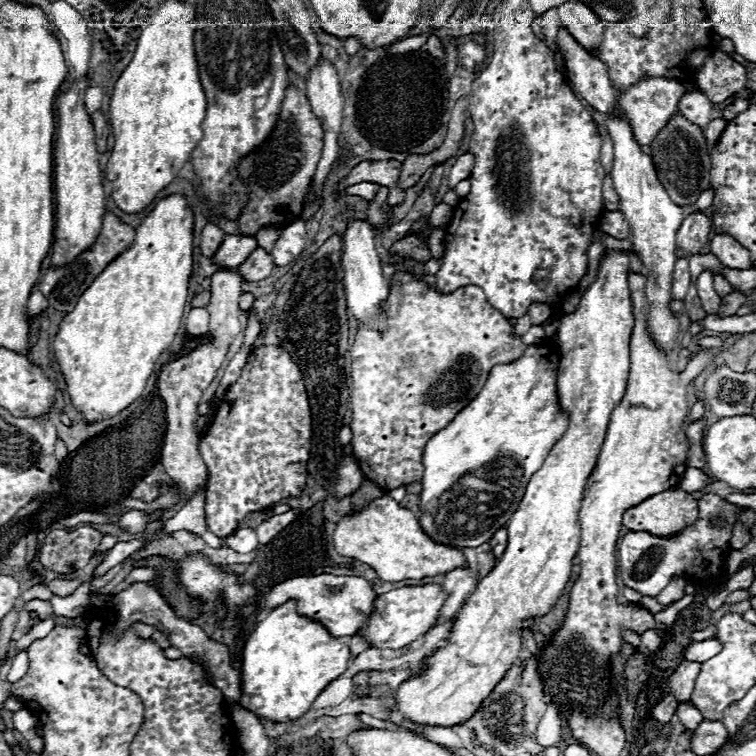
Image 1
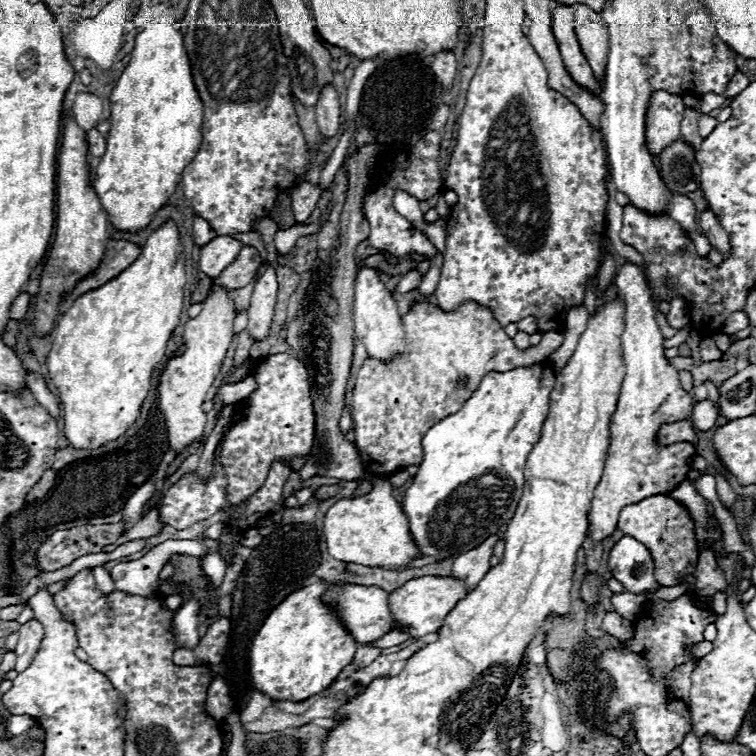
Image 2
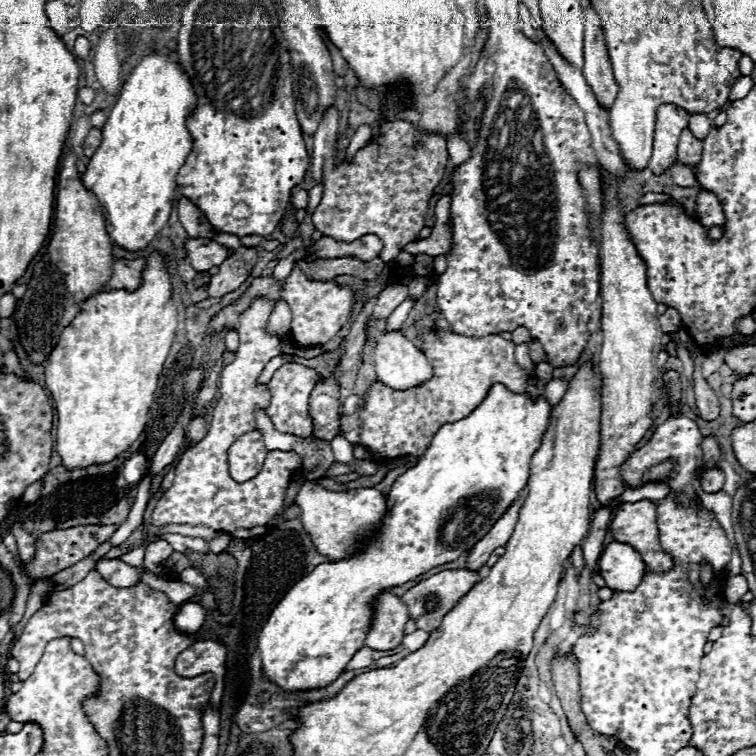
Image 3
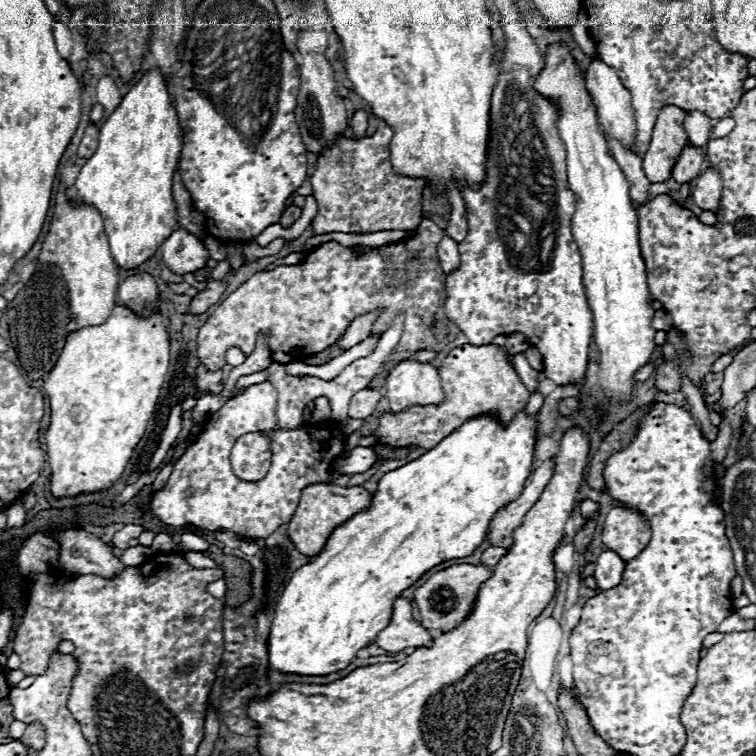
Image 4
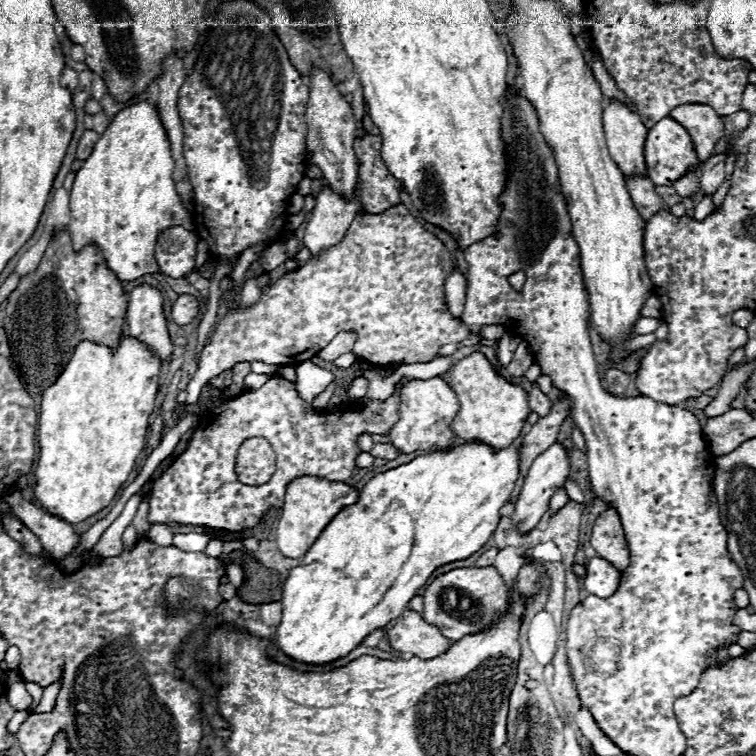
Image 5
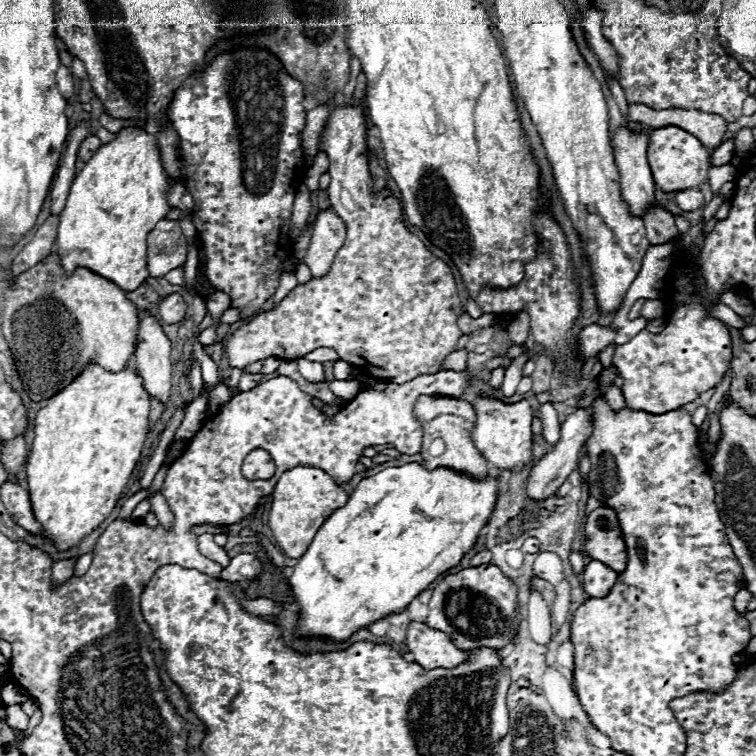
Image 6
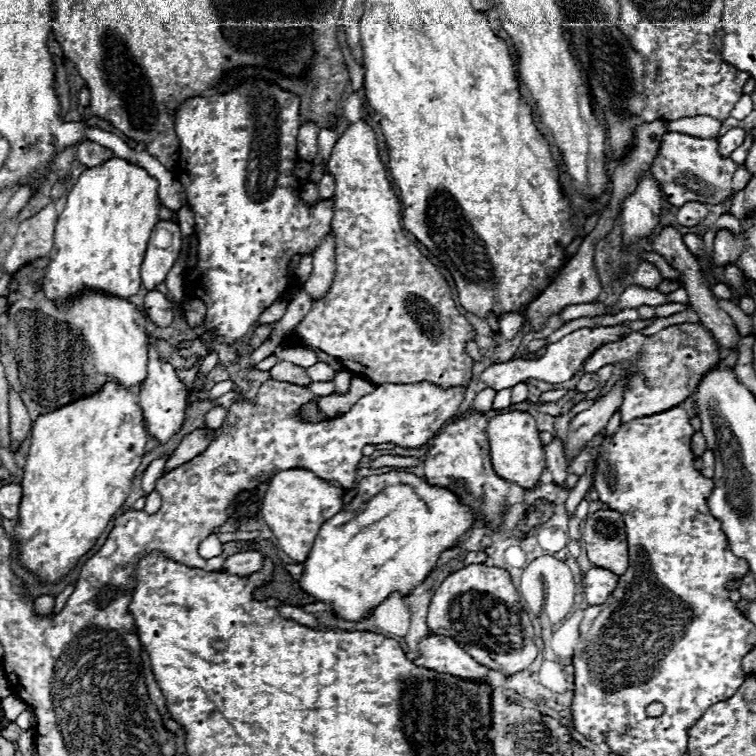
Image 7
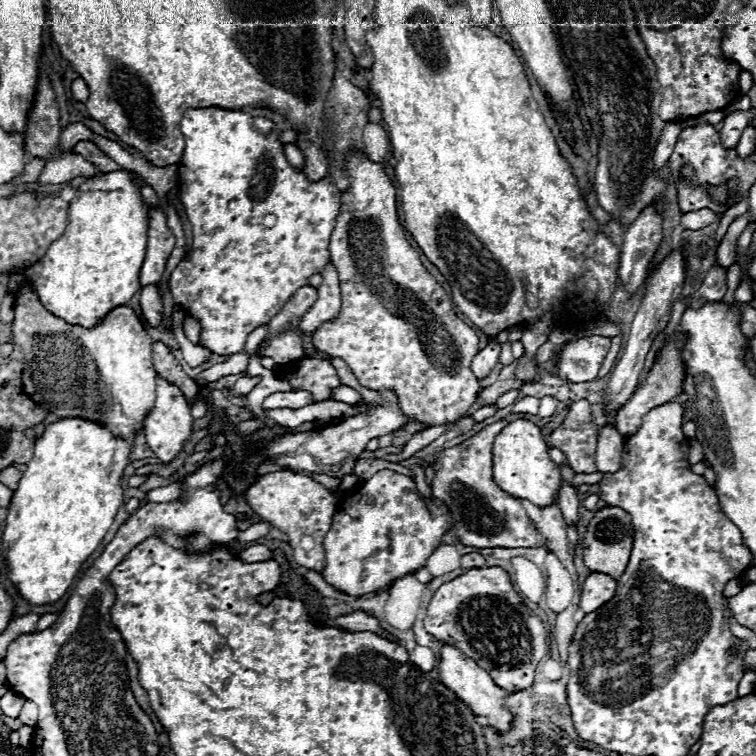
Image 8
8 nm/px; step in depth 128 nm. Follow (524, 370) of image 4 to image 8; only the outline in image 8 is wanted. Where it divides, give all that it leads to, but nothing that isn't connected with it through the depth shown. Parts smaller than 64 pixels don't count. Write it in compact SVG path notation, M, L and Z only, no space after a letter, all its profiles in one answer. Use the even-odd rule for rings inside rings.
M564 482L562 484L562 490L560 490L560 496L558 496L558 508L562 510L562 516L564 516L564 522L568 526L576 526L580 522L580 500L576 498L576 490Z

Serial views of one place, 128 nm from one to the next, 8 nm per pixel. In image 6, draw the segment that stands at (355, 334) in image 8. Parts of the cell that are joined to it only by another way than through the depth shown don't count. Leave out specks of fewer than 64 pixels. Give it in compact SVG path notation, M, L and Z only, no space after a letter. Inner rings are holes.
M340 106L332 110L330 124L324 126L320 136L320 148L328 152L332 176L328 198L332 210L346 222L346 240L340 246L330 272L322 278L312 278L304 286L296 286L280 304L270 312L262 312L244 322L226 342L226 354L232 368L246 368L252 362L266 360L270 356L282 360L300 358L316 348L334 348L338 356L362 358L346 360L352 368L370 374L374 380L404 384L420 374L434 374L442 370L442 362L450 352L456 352L456 344L462 336L458 328L460 298L454 288L454 276L450 268L438 260L426 246L404 226L404 212L400 200L392 190L384 188L374 192L374 180L368 168L366 146L366 120L360 108Z

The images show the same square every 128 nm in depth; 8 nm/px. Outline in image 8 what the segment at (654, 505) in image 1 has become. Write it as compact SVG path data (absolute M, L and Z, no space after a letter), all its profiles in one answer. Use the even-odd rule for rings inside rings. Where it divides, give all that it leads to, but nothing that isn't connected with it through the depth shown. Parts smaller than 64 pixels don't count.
M606 506L594 514L594 518L586 528L586 534L582 540L584 566L590 572L606 572L608 576L614 576L614 580L618 580L624 574L624 568L630 560L632 544L634 544L634 526L632 526L630 514L618 506Z

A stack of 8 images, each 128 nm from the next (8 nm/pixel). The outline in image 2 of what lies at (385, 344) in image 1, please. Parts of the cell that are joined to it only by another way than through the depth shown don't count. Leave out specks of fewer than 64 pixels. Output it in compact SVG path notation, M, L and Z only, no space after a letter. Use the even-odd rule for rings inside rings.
M474 302L462 304L456 312L446 314L442 308L432 304L414 304L412 310L402 320L408 344L408 356L396 360L392 364L384 364L380 360L368 358L358 370L356 386L352 392L352 420L356 432L356 446L362 456L364 470L370 474L388 476L396 472L400 466L420 464L422 462L422 436L430 426L444 420L446 416L458 412L462 404L478 390L478 384L486 376L486 372L508 372L514 368L526 368L530 364L538 364L546 360L564 340L558 332L544 334L542 342L528 350L518 350L504 332L504 328L494 320L488 308L482 308Z

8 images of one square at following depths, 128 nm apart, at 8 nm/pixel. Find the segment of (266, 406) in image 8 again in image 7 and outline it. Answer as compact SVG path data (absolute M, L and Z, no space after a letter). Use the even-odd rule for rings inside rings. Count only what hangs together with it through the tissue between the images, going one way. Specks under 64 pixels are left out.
M338 372L334 376L334 392L332 394L348 394L350 390L350 372Z

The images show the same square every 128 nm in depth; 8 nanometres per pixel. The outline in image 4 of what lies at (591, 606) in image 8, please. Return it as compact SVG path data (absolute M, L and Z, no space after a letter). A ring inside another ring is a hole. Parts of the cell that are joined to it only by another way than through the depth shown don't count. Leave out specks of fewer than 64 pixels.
M610 550L602 552L596 560L596 568L594 568L594 578L596 578L596 588L598 590L610 590L616 588L622 580L626 564Z

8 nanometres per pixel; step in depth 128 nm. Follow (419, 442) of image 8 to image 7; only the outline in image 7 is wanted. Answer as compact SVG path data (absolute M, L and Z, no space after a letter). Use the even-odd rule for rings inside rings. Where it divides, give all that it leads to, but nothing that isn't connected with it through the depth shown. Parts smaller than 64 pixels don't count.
M486 388L486 390L482 390L482 392L480 392L480 394L474 398L474 402L470 404L470 408L472 408L472 410L476 410L476 412L486 414L486 412L490 410L490 406L492 406L494 396L496 396L496 390Z

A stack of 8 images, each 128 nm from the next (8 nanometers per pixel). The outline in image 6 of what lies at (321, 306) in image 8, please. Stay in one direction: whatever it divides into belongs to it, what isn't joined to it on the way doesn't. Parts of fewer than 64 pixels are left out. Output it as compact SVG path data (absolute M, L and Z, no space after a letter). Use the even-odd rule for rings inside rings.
M322 210L316 218L316 226L312 232L310 248L304 258L304 264L310 268L312 276L326 276L330 270L338 248L342 246L346 236L346 224L334 214L334 210Z

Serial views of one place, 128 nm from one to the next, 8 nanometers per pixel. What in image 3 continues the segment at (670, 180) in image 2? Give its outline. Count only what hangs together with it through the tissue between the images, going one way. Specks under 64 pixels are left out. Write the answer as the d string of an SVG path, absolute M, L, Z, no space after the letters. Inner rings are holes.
M674 162L674 164L670 166L670 172L672 172L672 180L674 180L674 184L678 184L678 186L682 186L682 188L692 188L692 186L698 186L696 174L694 174L690 168L680 166L678 162Z

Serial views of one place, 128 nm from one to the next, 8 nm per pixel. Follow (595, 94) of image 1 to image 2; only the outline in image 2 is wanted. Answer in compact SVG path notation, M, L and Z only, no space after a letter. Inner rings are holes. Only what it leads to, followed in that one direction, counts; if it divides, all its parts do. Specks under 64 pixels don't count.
M566 4L556 6L552 20L554 20L554 24L552 24L554 36L556 36L560 56L564 60L566 70L580 86L598 94L598 82L594 80L594 74L582 54L582 48L580 48L576 32L574 32L574 6L566 6Z

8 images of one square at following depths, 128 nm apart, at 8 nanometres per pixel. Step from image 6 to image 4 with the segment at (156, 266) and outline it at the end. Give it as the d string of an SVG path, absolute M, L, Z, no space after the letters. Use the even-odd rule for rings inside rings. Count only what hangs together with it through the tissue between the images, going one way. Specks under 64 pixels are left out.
M184 228L174 230L162 244L162 262L174 274L188 274L204 268L208 250L202 246L200 238L186 232Z

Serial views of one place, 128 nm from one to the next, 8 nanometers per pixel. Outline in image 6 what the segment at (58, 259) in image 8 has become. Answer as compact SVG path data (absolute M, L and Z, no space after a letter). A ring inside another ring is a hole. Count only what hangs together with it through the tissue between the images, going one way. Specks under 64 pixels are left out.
M126 128L118 134L116 140L100 146L92 160L86 162L84 168L76 174L66 198L66 206L58 218L56 254L60 256L60 264L66 276L82 266L114 282L124 292L136 290L150 276L146 266L146 236L154 230L156 222L164 220L172 210L166 200L166 190L168 176L160 162L156 138L152 134L146 134L140 128Z

